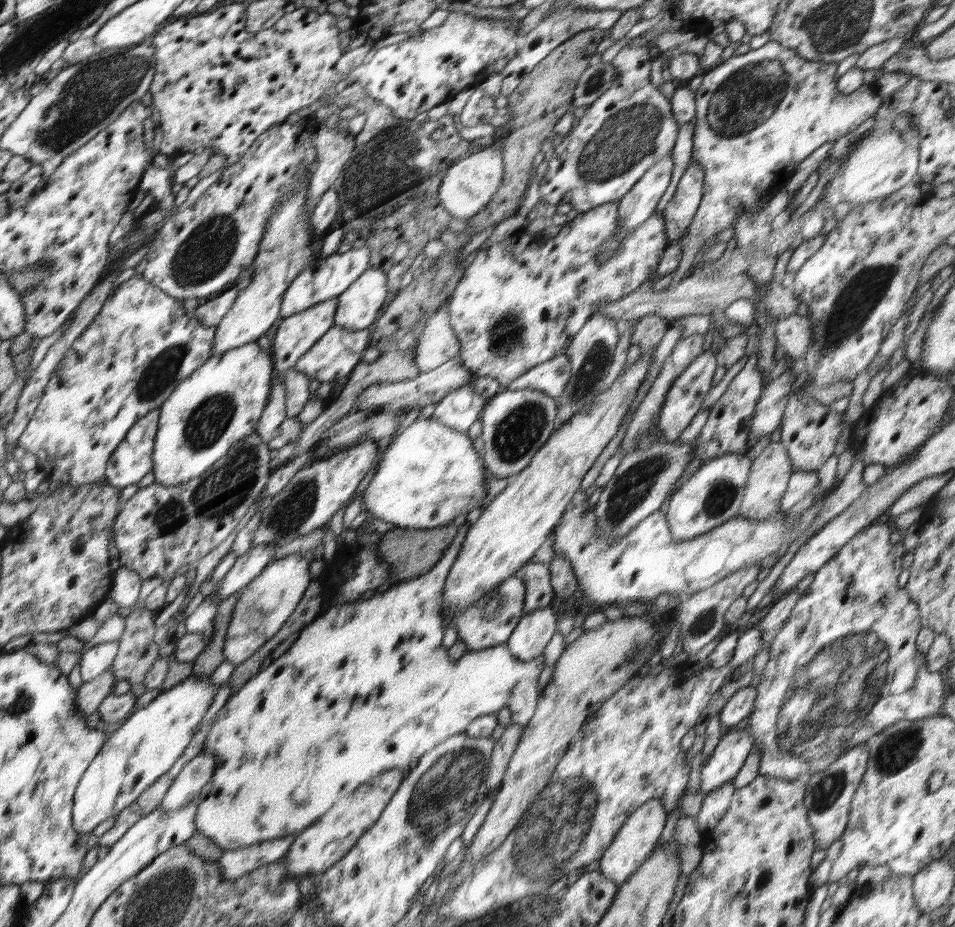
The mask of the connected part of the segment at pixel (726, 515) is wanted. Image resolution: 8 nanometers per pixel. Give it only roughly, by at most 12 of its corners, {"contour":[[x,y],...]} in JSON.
{"contour":[[746,453],[702,464],[672,495],[672,538],[706,534],[738,515]]}

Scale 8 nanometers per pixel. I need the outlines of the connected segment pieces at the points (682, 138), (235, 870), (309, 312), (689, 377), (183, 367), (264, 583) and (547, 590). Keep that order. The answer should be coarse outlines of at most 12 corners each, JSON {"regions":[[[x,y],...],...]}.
{"regions":[[[695,123],[680,126],[672,150],[673,170],[655,213],[672,199],[690,166]],[[296,835],[223,851],[221,879],[233,881],[282,859]],[[338,296],[284,318],[273,371],[296,366],[333,325]],[[703,351],[676,378],[659,415],[665,442],[701,411],[717,366]],[[134,274],[17,446],[53,488],[104,476],[210,358],[214,326]],[[307,558],[274,559],[241,590],[226,631],[238,666],[278,634],[312,582]],[[528,561],[524,615],[551,605],[546,564]]]}

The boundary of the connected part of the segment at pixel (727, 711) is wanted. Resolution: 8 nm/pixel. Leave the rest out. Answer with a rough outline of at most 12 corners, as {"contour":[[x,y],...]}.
{"contour":[[742,687],[719,712],[725,731],[752,713],[756,687]]}

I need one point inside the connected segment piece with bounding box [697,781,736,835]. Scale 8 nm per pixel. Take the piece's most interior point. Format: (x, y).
(714, 805)

